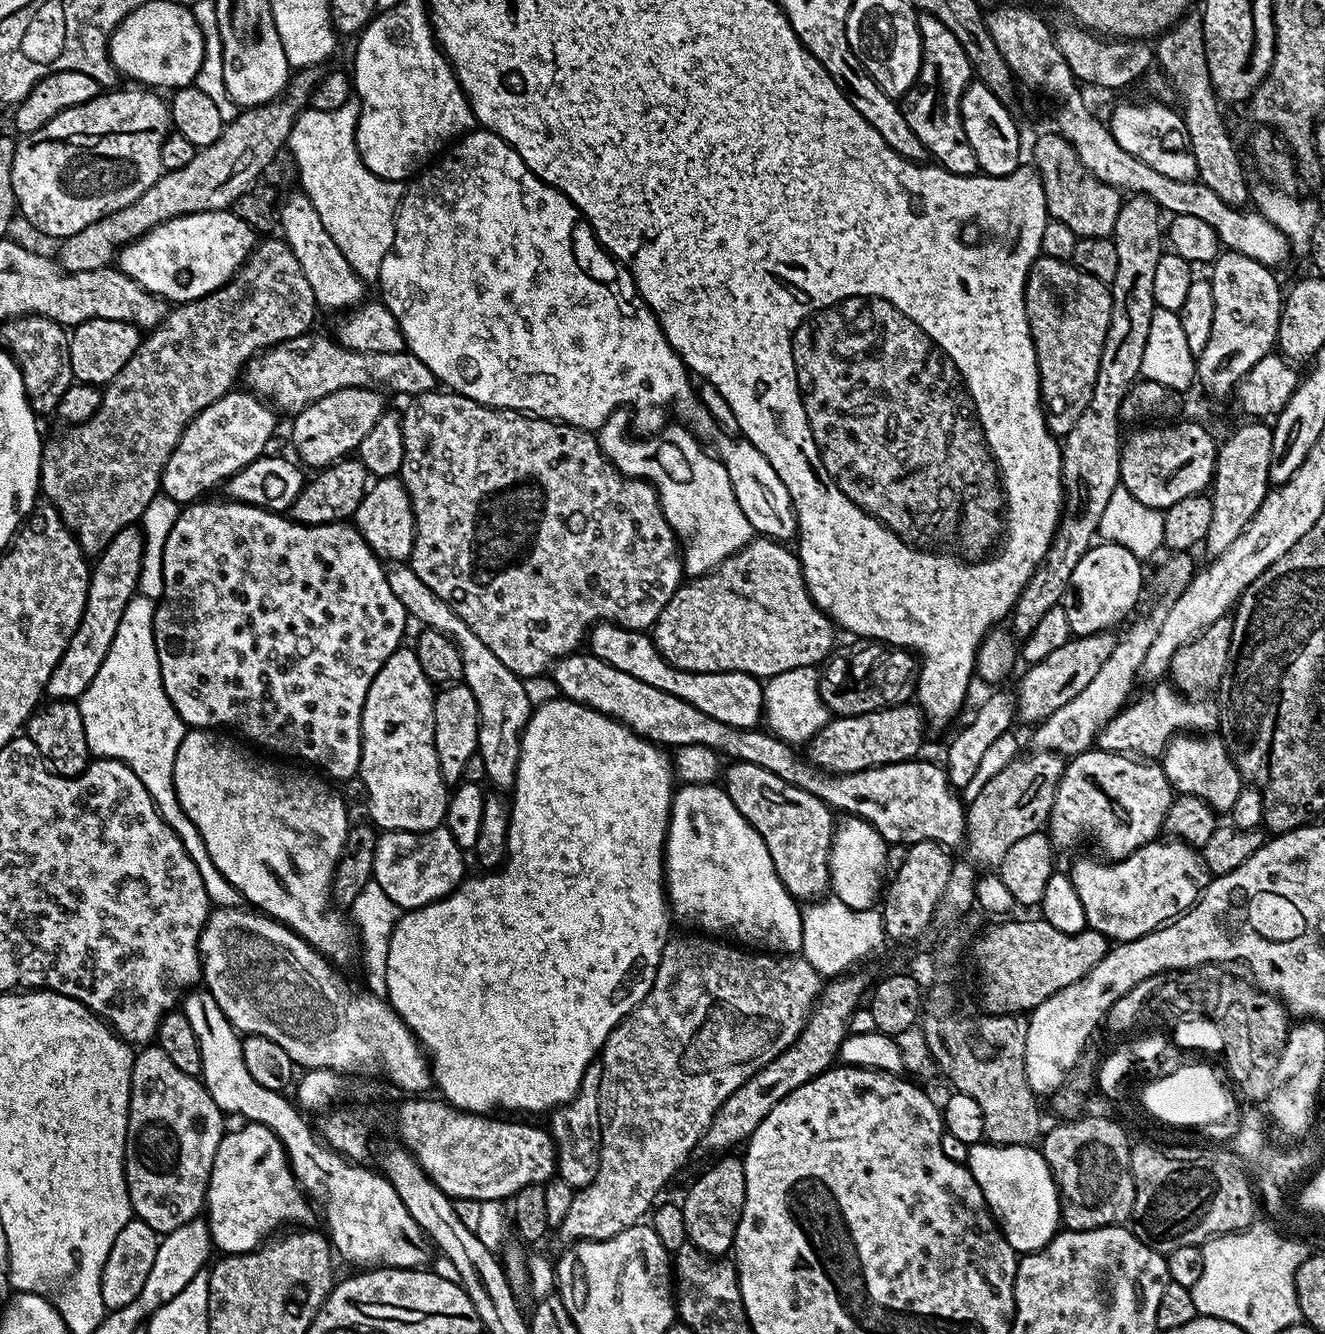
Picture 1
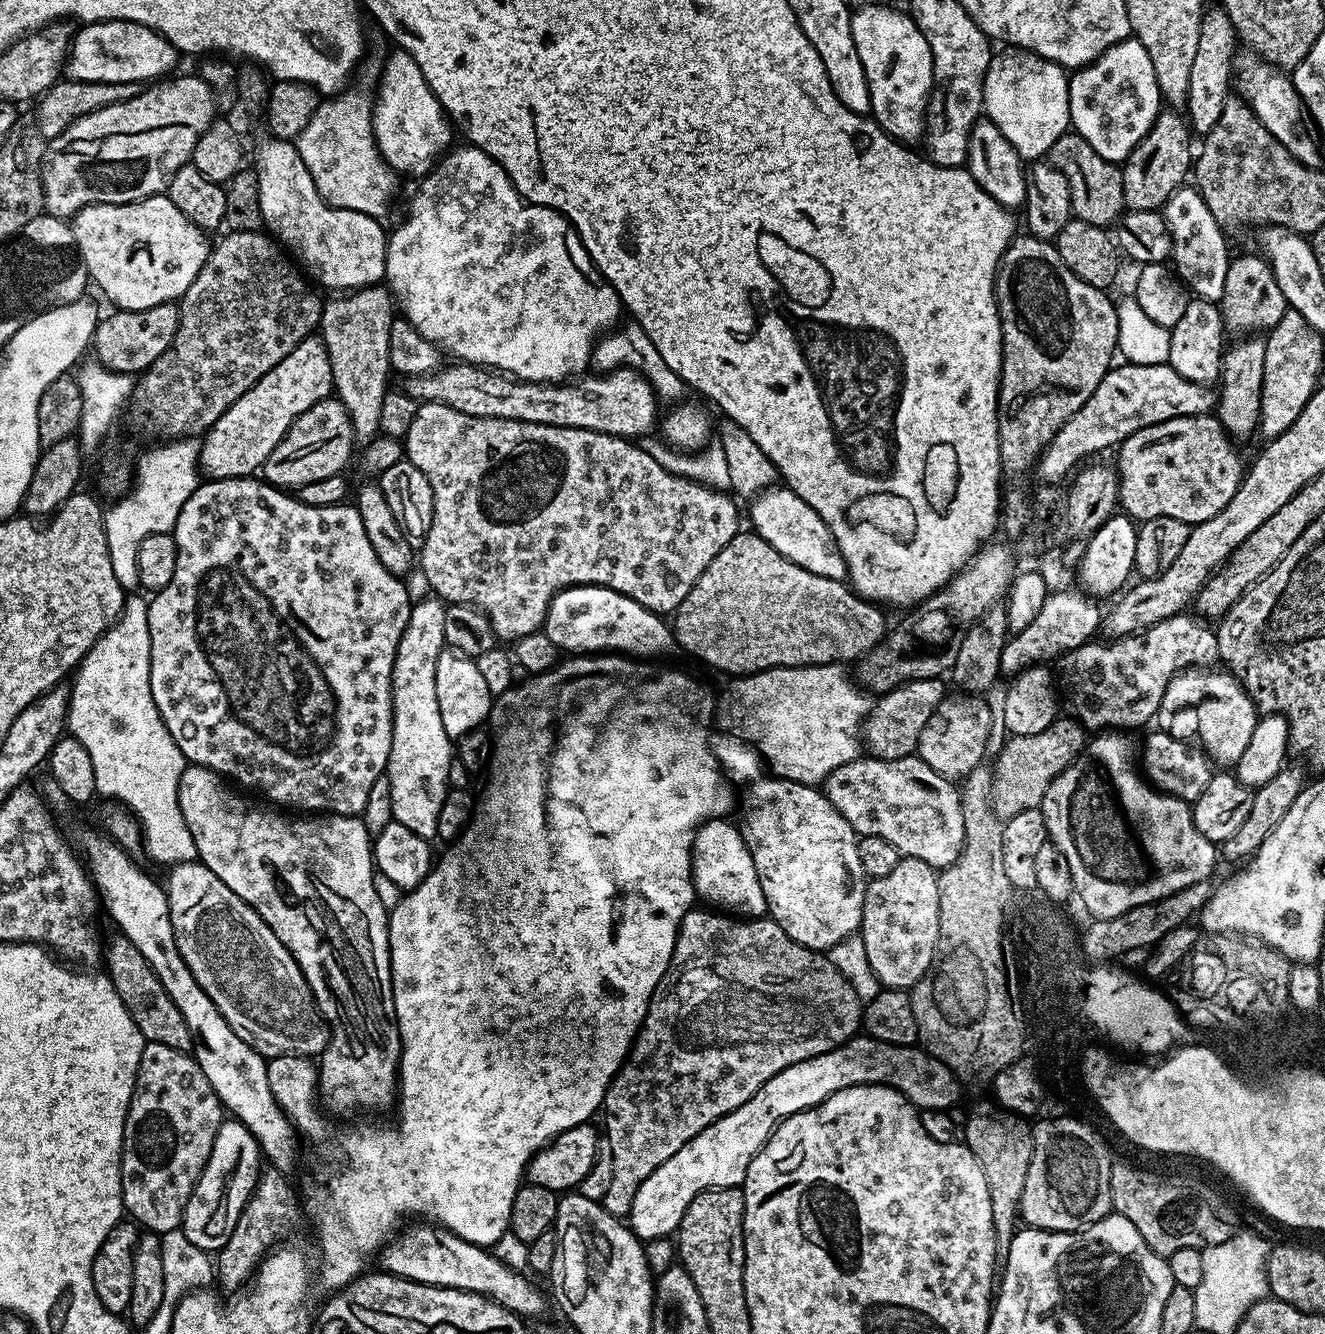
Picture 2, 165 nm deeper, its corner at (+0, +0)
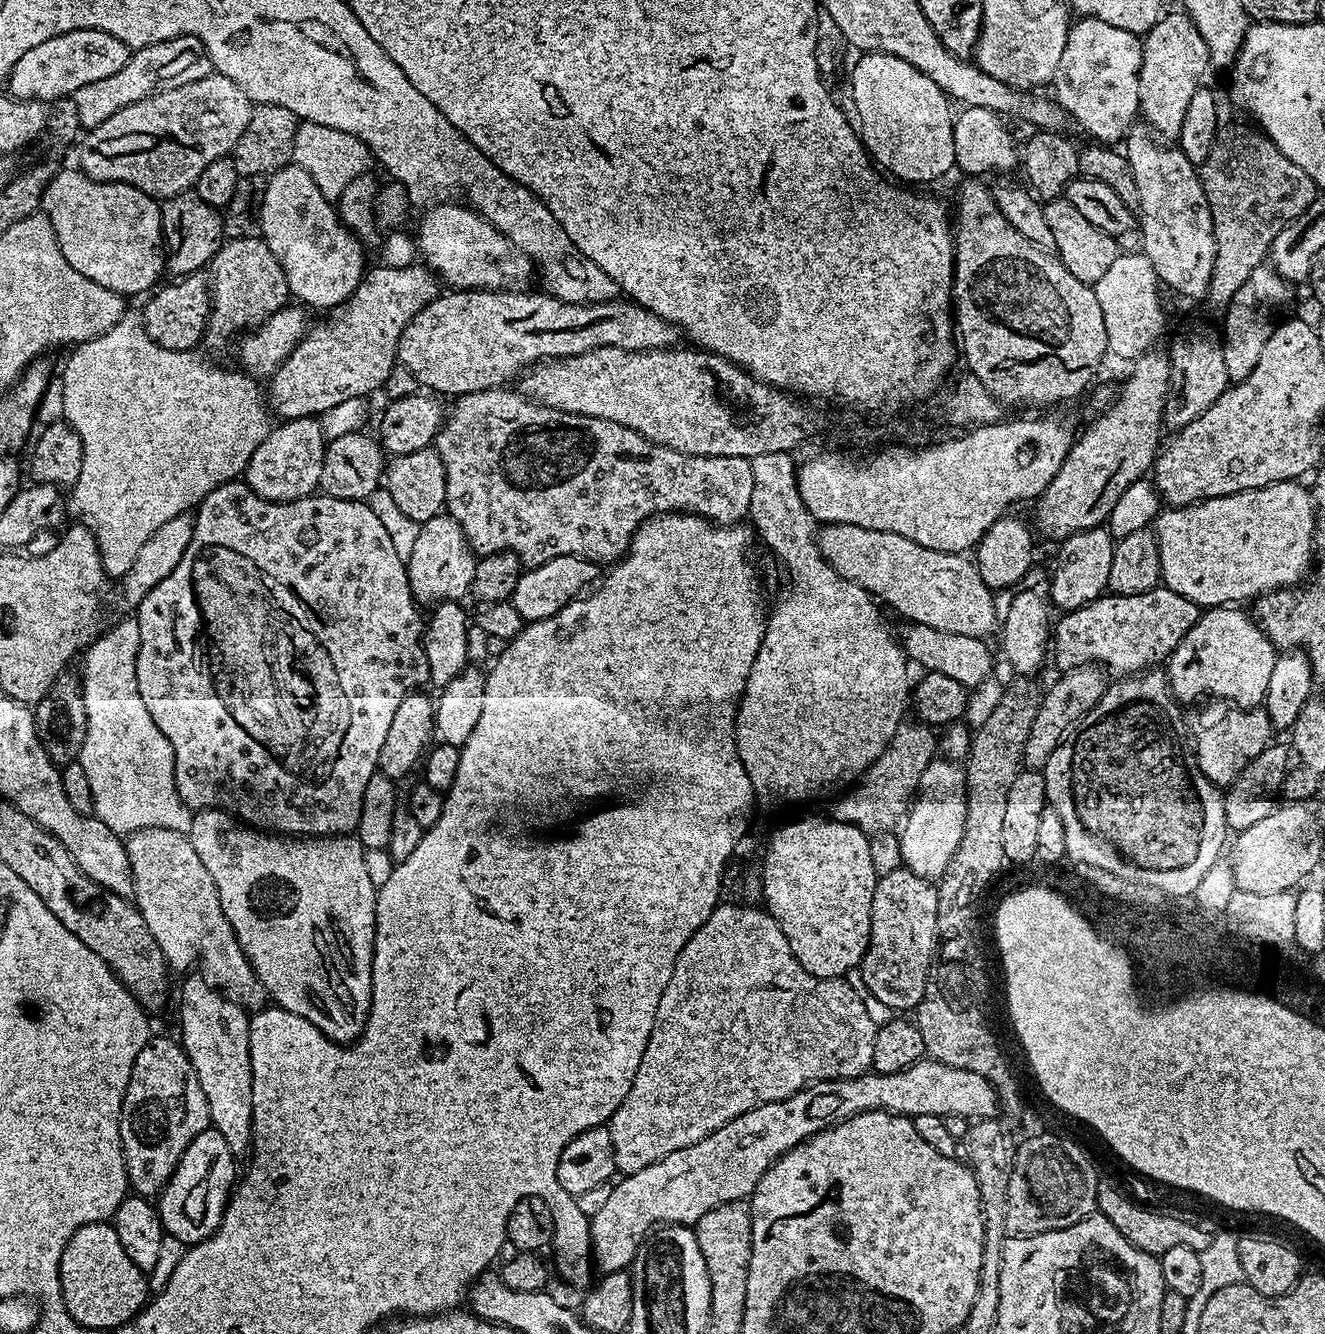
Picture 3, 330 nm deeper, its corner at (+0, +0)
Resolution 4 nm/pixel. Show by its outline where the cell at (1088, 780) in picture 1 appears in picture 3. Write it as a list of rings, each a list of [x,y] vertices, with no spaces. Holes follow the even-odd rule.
[[[1214,702],[1210,706],[1210,716],[1214,720],[1207,722],[1206,735],[1199,738],[1197,746],[1195,744],[1194,755],[1199,768],[1212,784],[1227,786],[1236,779],[1250,761],[1260,756],[1262,750],[1268,747],[1273,739],[1274,729],[1263,709],[1238,709],[1224,702]]]

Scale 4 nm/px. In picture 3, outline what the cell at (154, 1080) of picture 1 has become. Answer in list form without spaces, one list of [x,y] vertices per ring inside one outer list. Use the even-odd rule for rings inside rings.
[[[153,1035],[142,1046],[130,1074],[130,1082],[122,1098],[120,1111],[120,1145],[124,1151],[124,1169],[128,1175],[131,1191],[137,1196],[155,1197],[163,1192],[168,1180],[174,1174],[186,1146],[202,1134],[212,1122],[210,1106],[206,1106],[206,1094],[202,1094],[202,1082],[194,1070],[192,1060],[175,1039]]]

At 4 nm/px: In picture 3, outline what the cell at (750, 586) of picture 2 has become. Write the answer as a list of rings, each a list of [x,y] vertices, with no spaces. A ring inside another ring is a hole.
[[[904,622],[901,625],[900,632],[898,628],[898,643],[913,665],[921,664],[928,672],[946,674],[946,678],[954,678],[954,682],[969,690],[982,687],[991,678],[992,652],[981,637],[950,634],[925,624]]]

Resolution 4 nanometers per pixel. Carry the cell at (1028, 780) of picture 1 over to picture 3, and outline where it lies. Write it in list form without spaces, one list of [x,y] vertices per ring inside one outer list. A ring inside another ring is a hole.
[[[1096,666],[1070,668],[1060,674],[1039,701],[1034,726],[1030,726],[1030,738],[1026,738],[1023,763],[1032,770],[1043,769],[1050,754],[1054,754],[1054,750],[1079,725],[1085,714],[1100,701],[1105,687],[1105,673]]]

